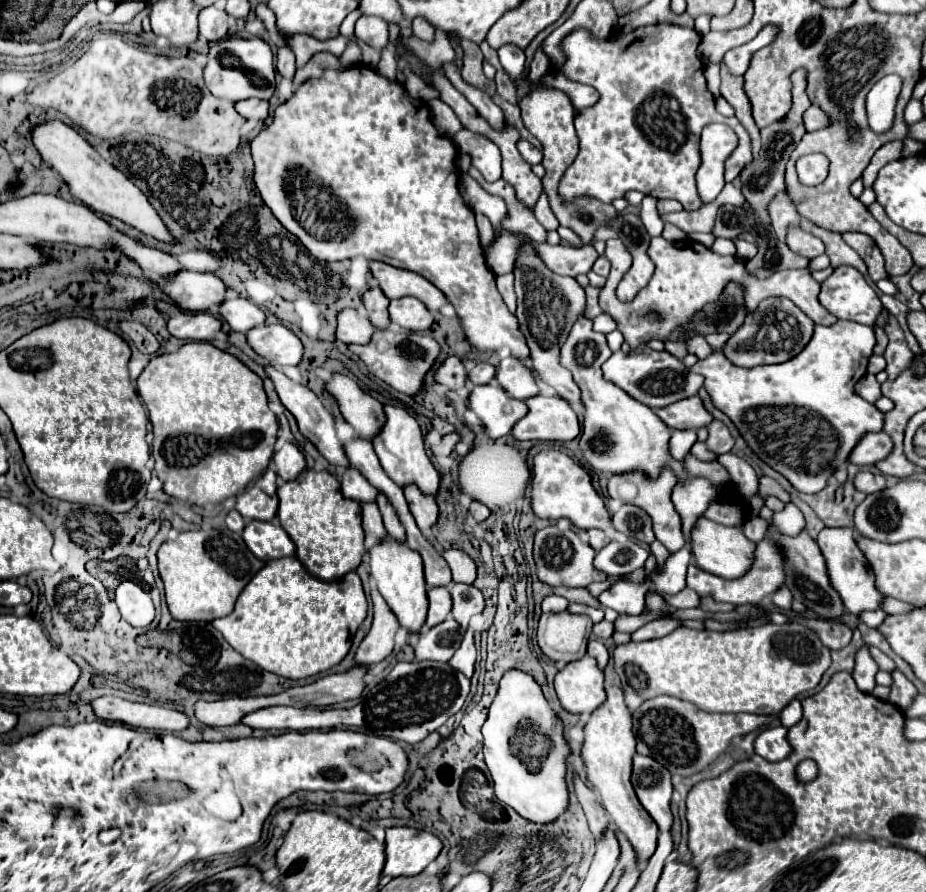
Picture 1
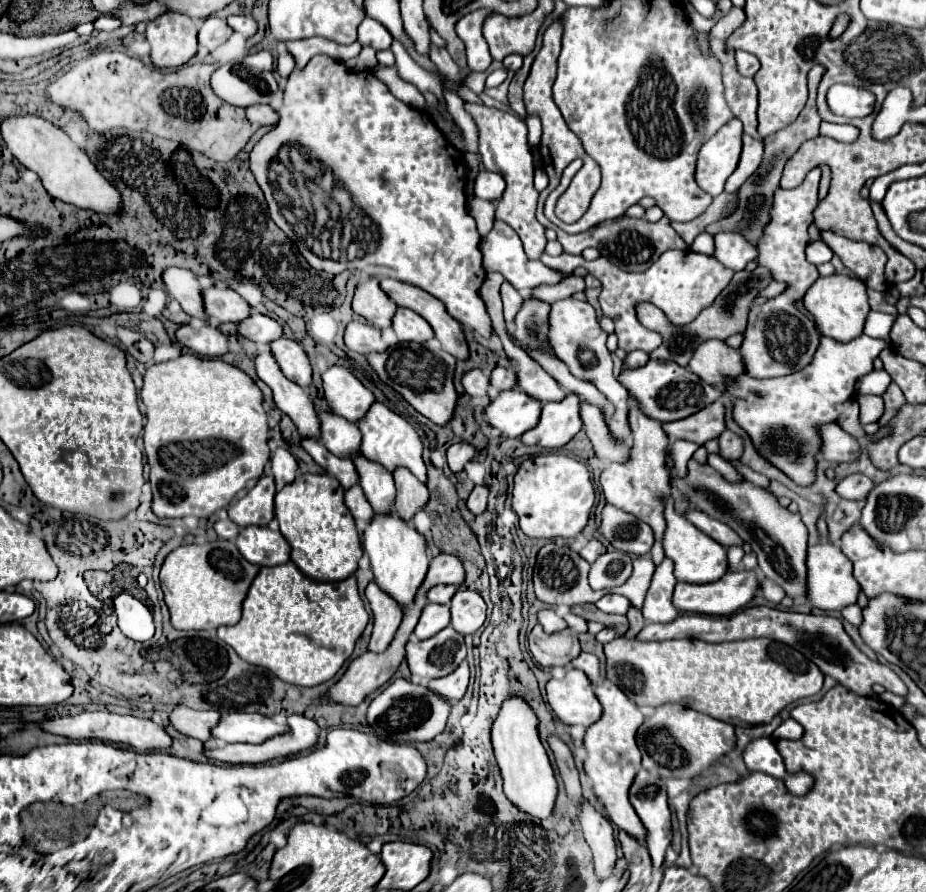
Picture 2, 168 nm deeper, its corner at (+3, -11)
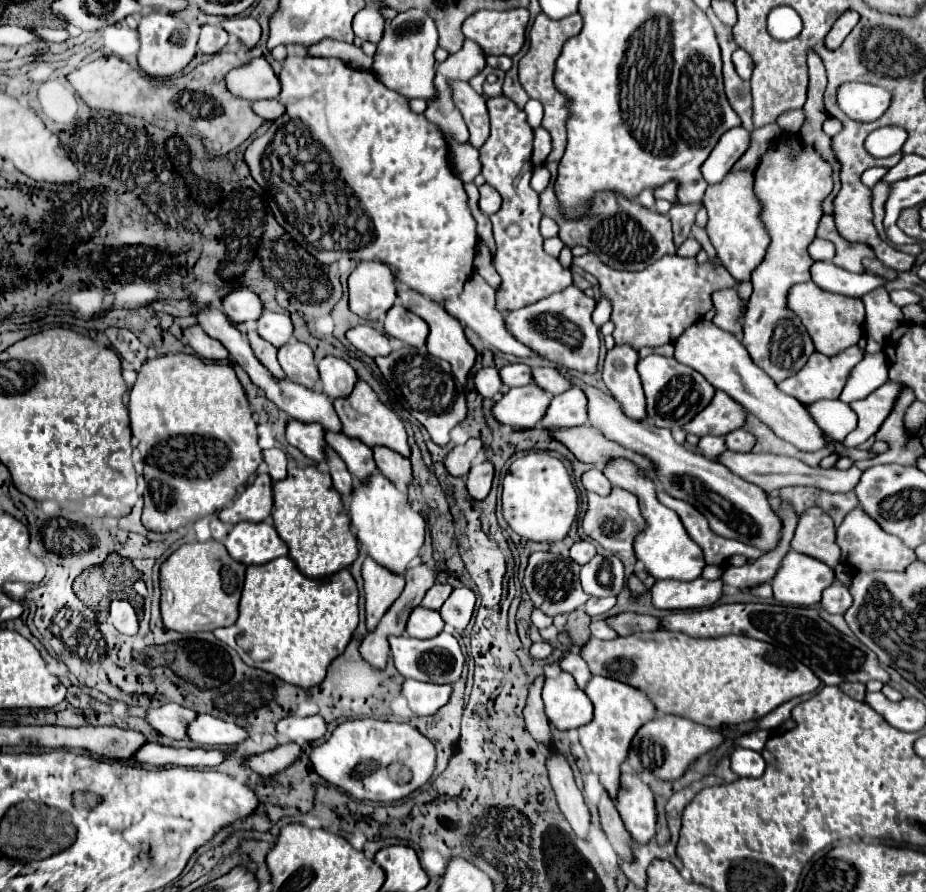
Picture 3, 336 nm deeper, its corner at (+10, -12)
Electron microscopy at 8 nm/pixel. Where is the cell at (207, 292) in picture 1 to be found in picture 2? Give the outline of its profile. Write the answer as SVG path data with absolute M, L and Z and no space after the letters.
M209 287L203 289L203 309L211 323L239 323L249 317L247 301L227 287Z

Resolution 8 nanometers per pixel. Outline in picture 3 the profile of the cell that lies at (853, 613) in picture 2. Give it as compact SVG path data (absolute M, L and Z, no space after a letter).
M838 578L832 582L832 586L828 586L822 592L820 606L830 614L842 614L844 610L848 610L850 604L852 604L852 596L850 596L848 588Z

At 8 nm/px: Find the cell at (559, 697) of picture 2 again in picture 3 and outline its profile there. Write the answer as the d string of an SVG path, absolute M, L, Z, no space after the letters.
M560 672L556 678L546 678L542 688L544 712L558 730L572 730L592 720L592 702L580 690L572 676Z

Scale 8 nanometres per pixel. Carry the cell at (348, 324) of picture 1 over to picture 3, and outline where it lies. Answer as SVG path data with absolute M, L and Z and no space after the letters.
M356 326L356 328L350 328L346 332L346 338L360 350L364 352L366 356L388 356L392 352L390 348L390 342L388 342L388 336L386 334L380 334L376 332L374 328L370 326Z

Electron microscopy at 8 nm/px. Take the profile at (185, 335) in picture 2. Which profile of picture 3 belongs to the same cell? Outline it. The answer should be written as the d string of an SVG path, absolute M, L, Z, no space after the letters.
M190 326L184 330L184 336L188 340L188 344L194 348L194 352L200 358L208 358L208 360L224 360L228 358L228 350L214 338L210 338L200 326Z

